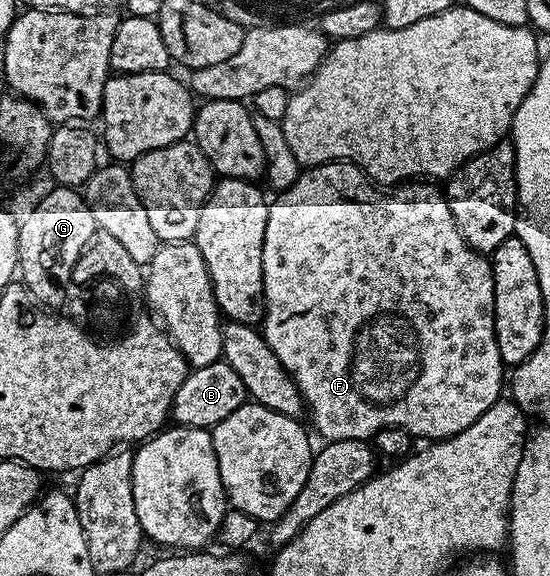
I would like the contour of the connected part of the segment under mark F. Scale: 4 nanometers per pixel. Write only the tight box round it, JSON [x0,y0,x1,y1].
[261,161,505,441]

